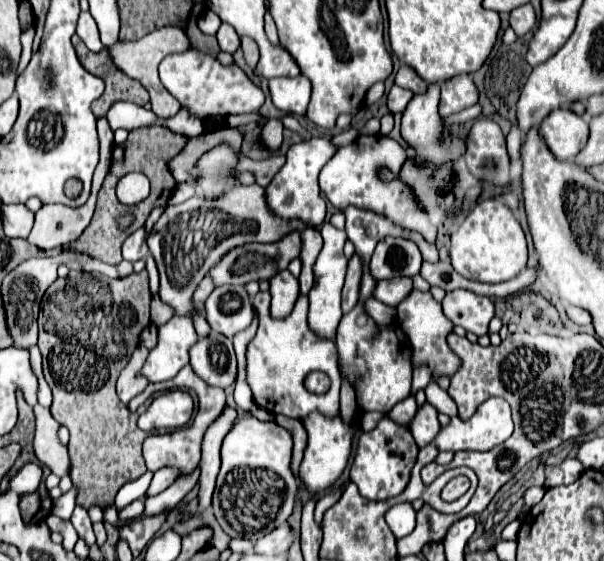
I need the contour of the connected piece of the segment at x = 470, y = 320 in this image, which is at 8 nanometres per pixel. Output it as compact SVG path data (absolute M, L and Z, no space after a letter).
M453 290L443 298L443 312L453 324L463 326L467 332L477 336L485 336L489 334L495 306L487 296L479 296L469 290Z

